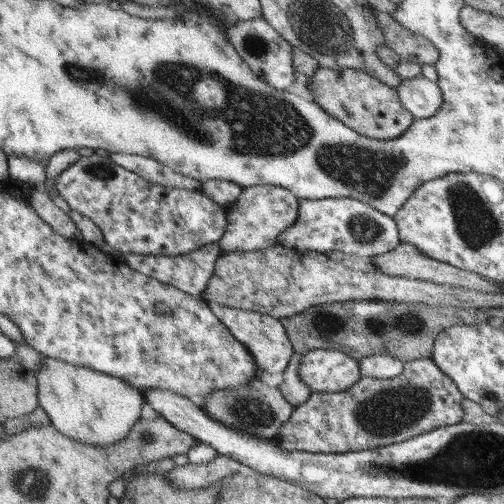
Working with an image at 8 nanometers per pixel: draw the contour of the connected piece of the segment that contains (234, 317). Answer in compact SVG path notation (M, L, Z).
M210 303L210 307L224 326L251 352L252 358L259 369L259 372L266 376L274 376L284 372L290 358L294 354L291 339L283 327L283 321L268 315L254 311L243 311L242 309L231 309L218 303Z

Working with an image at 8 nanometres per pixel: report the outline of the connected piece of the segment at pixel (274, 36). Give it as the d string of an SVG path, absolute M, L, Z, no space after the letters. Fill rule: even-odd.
M263 16L247 21L235 21L229 29L232 44L252 70L272 87L287 90L295 82L291 44Z

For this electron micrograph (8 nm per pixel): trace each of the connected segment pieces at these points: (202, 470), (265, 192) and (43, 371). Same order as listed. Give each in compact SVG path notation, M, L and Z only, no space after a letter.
M218 455L207 465L176 466L166 476L175 487L194 490L204 489L217 485L234 473L238 473L239 466L240 462L228 458L226 455Z
M256 185L242 191L236 207L228 212L228 231L219 240L221 254L264 250L278 244L280 234L299 218L299 198L291 190L270 185Z
M44 355L41 358L42 363L39 364L39 371L35 374L39 380L40 406L50 417L52 425L55 425L67 437L86 444L111 448L112 443L121 441L143 417L142 408L144 408L146 400L142 393L128 381L97 371L92 367L79 367Z

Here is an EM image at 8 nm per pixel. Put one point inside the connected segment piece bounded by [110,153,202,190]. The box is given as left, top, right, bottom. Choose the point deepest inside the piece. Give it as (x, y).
(149, 169)

